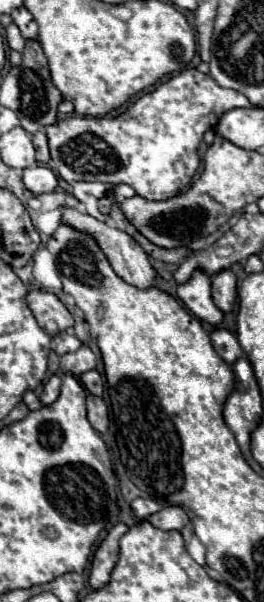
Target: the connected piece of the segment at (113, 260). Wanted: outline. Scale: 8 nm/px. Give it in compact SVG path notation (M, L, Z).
M64 209L62 223L70 225L70 227L82 231L82 233L92 235L92 237L98 241L100 249L106 253L106 257L108 257L112 269L114 269L126 283L130 283L130 285L134 285L134 287L138 287L138 289L150 289L150 287L154 287L156 271L154 271L154 267L150 265L148 255L144 253L144 249L142 249L128 233L118 231L118 229L112 229L112 227L108 227L106 223L102 223L102 221L98 221L98 219L90 217L90 215L86 215L84 211L78 211L78 209Z

